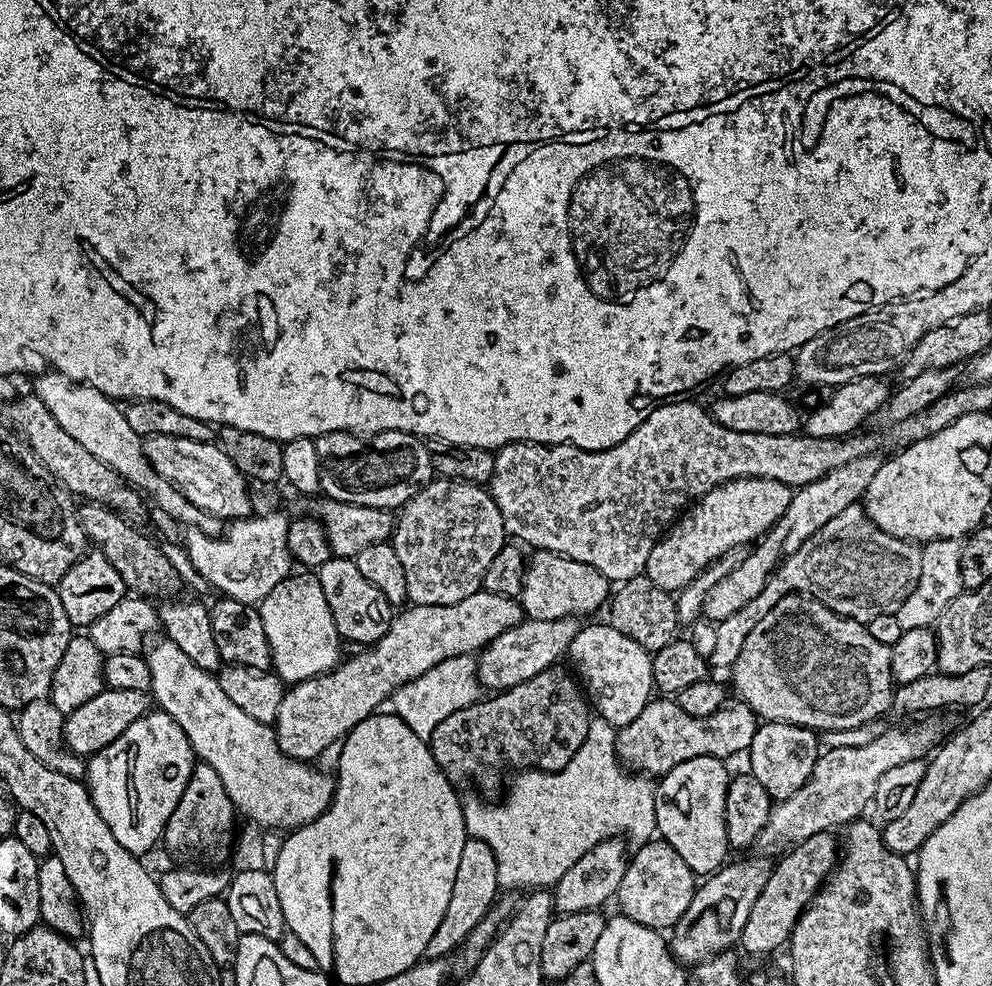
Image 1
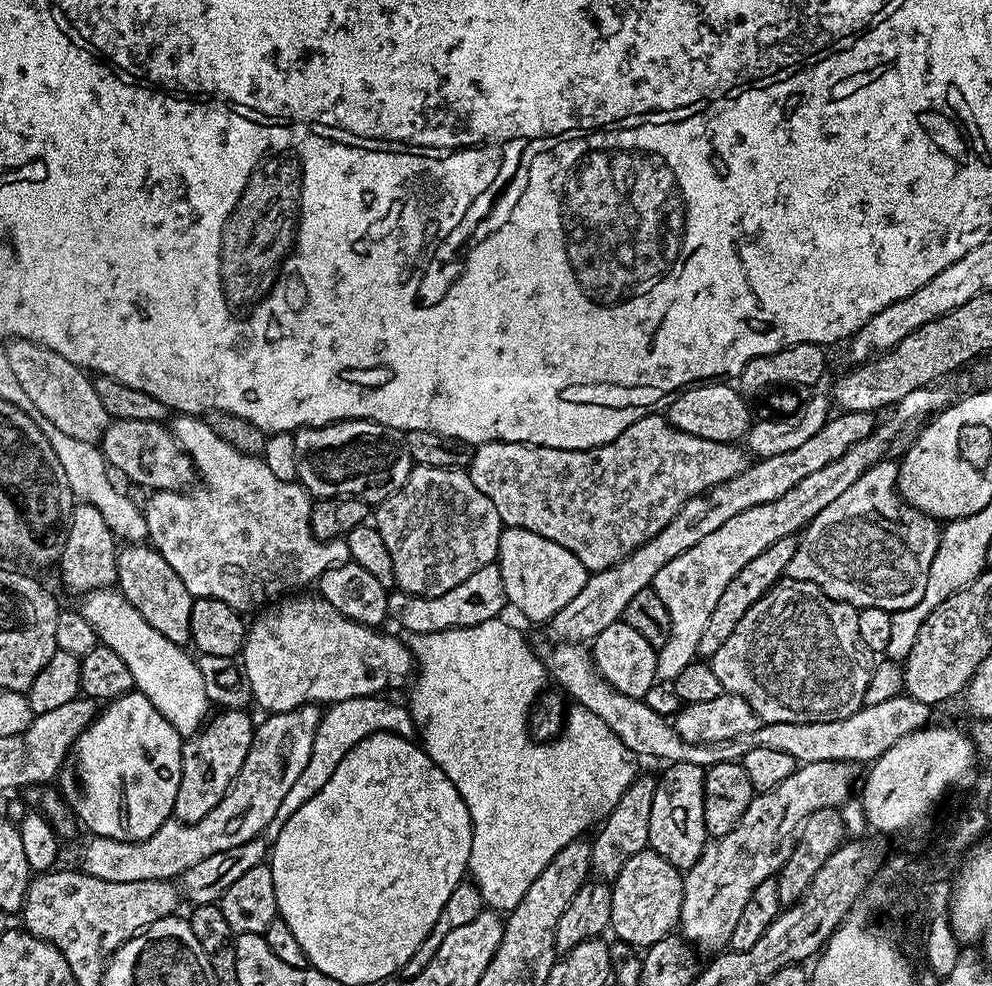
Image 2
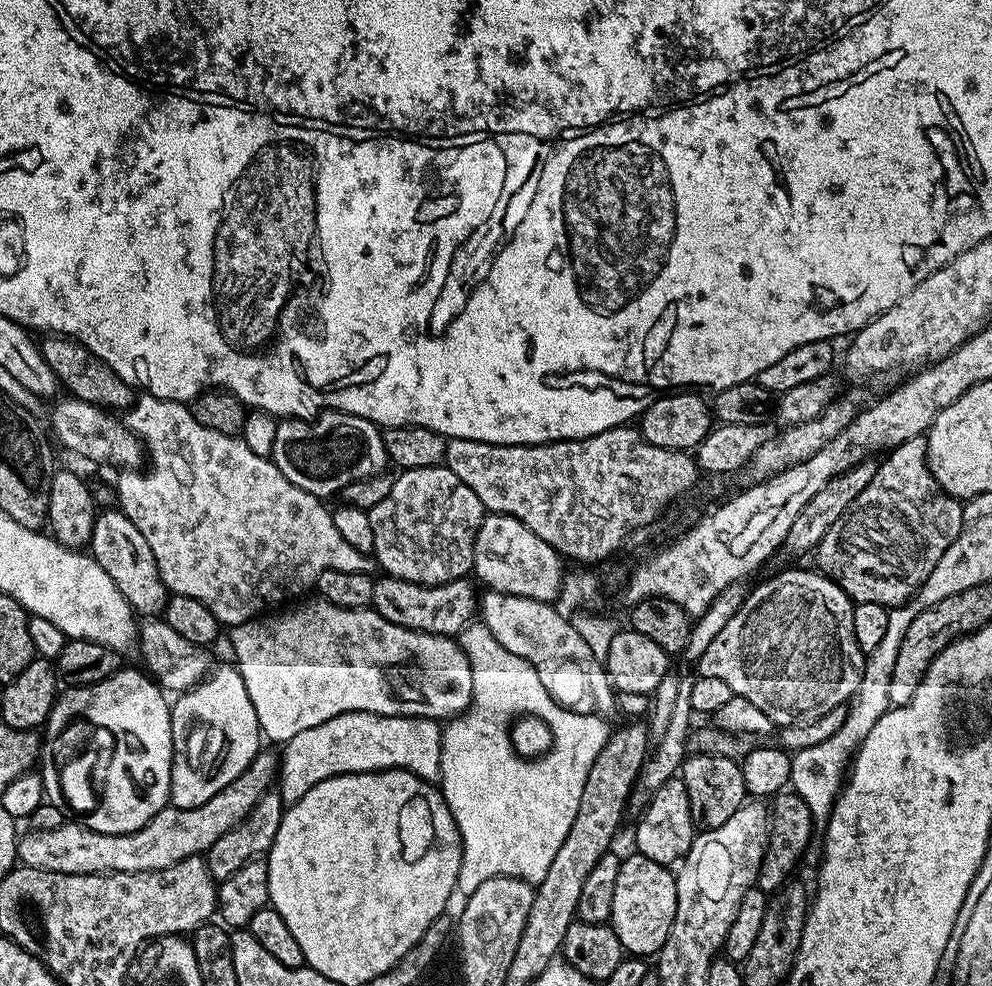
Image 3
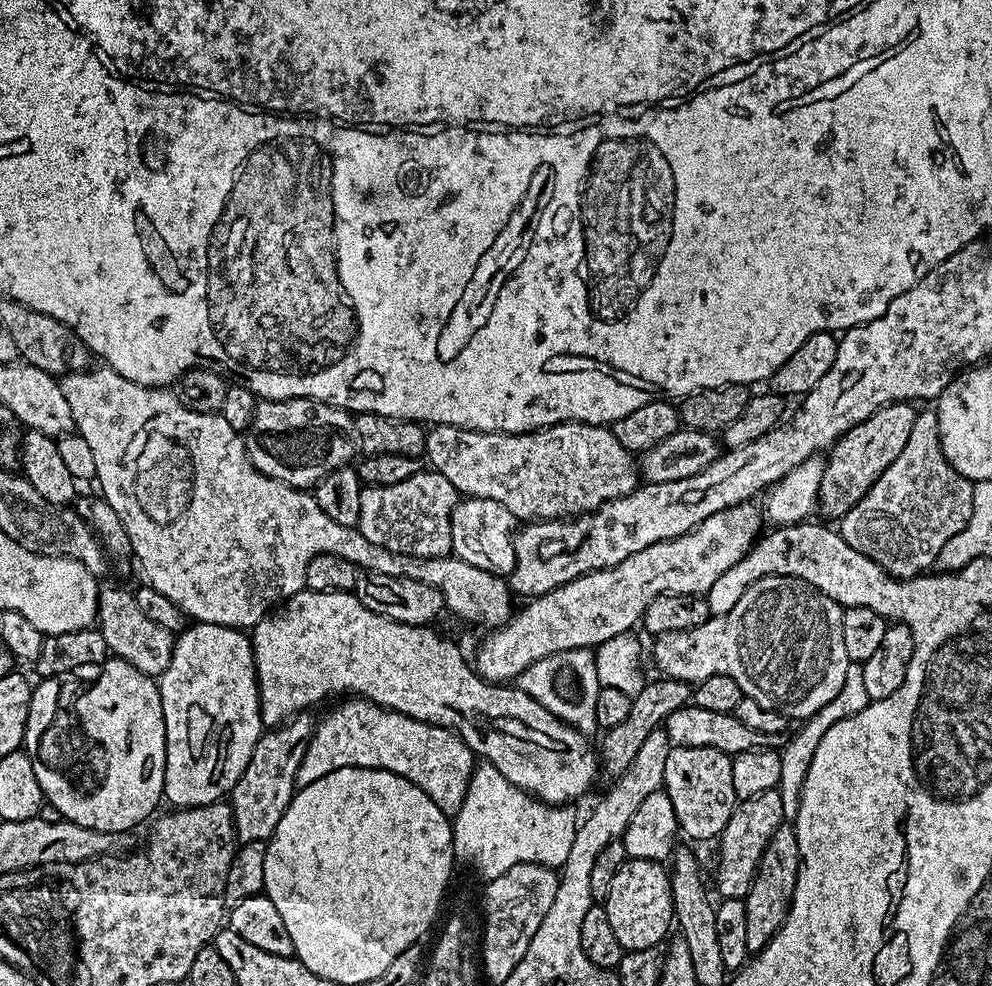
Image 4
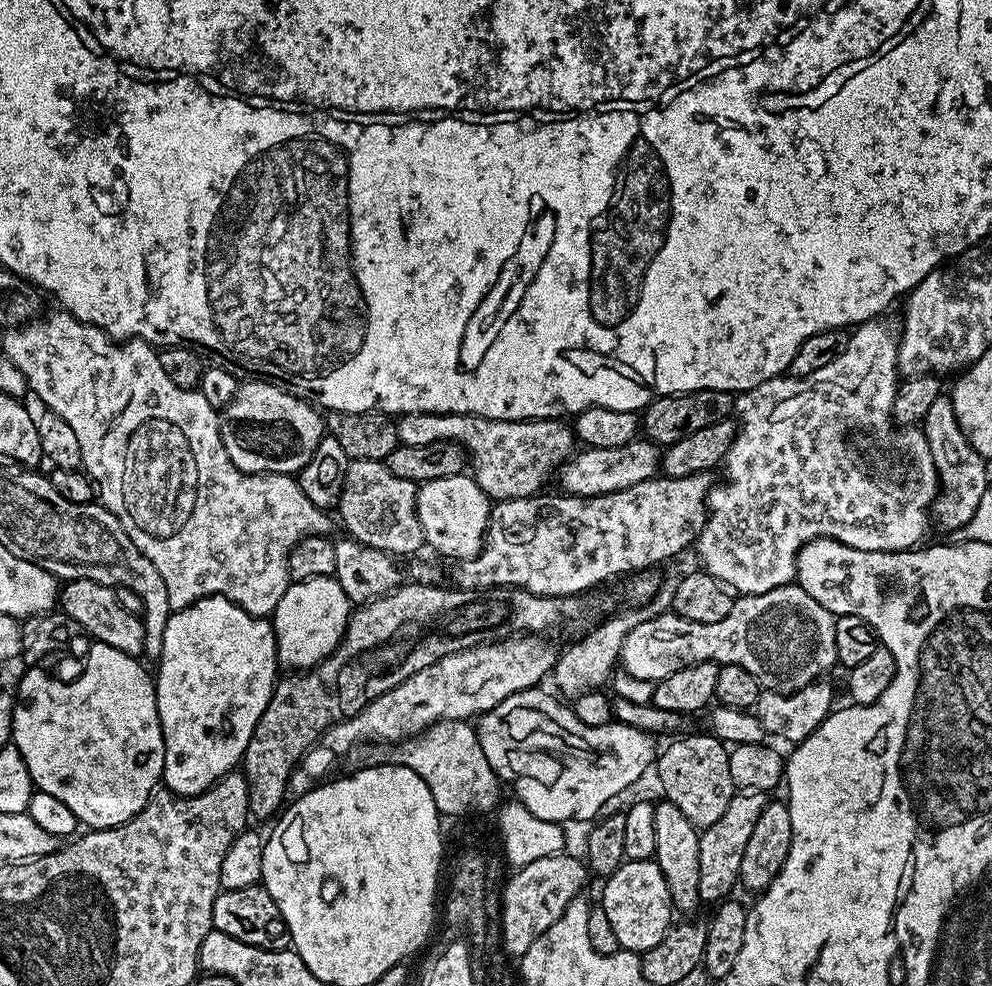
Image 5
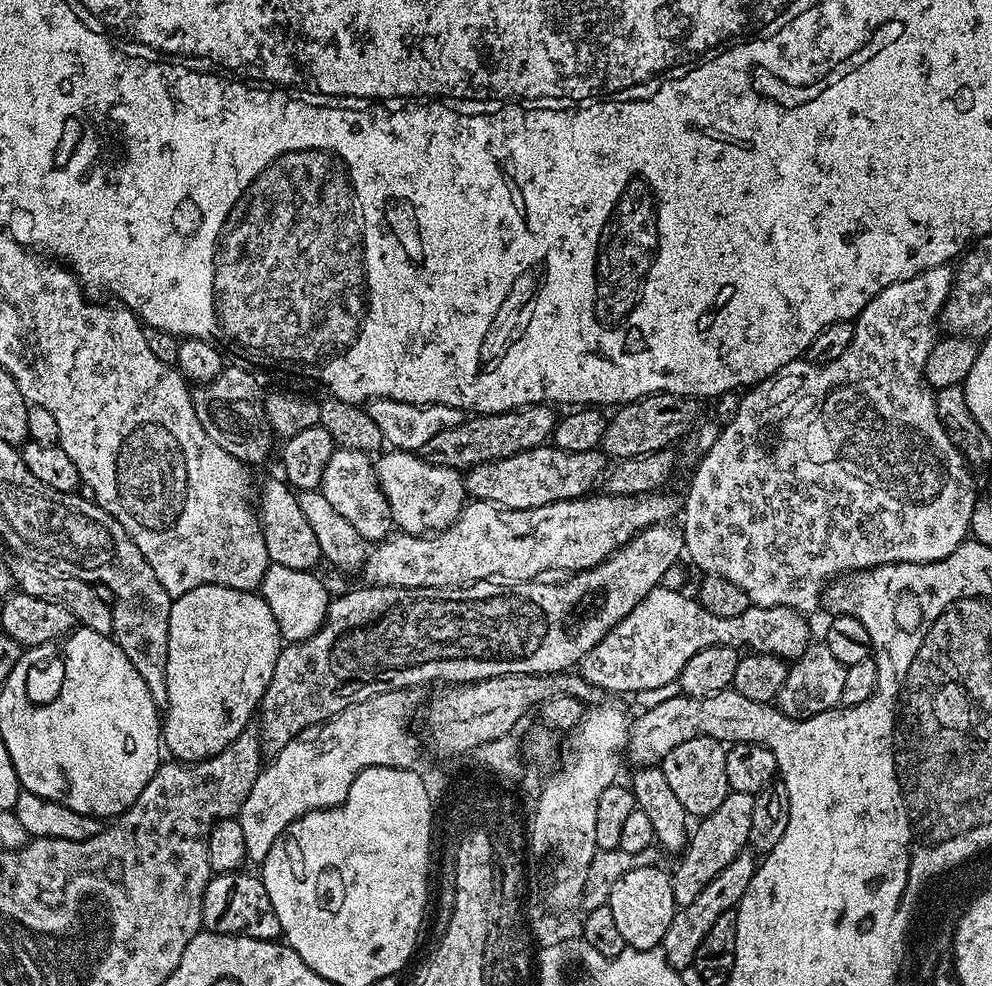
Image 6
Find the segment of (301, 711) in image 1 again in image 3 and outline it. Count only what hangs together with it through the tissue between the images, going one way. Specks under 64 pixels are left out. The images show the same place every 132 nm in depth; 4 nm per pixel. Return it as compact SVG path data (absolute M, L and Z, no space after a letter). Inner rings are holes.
M261 750L256 753L250 766L246 766L246 770L242 770L242 774L238 774L238 778L234 778L234 782L230 782L230 786L226 786L221 792L214 794L214 798L210 798L210 802L206 802L202 806L163 808L158 814L154 814L154 818L150 818L150 822L146 822L146 826L142 826L137 832L127 832L126 834L102 834L98 830L90 830L86 826L71 822L66 822L54 830L29 831L28 836L19 837L16 845L16 858L25 868L41 868L47 872L61 872L62 874L153 872L169 868L191 856L207 853L208 848L214 846L214 842L218 842L218 838L222 838L222 834L226 834L226 830L237 828L248 817L250 810L254 810L254 806L264 797L265 792L273 787L277 776L277 753Z

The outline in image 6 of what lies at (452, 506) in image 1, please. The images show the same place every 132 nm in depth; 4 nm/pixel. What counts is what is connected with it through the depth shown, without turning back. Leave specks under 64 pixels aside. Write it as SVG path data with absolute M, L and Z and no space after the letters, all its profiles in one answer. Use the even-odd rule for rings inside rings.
M345 448L333 450L330 460L326 462L326 470L322 470L318 491L326 494L330 506L334 506L334 510L338 510L338 514L342 514L342 518L358 530L365 542L379 542L393 531L392 515L380 485L376 483L374 460L369 453Z

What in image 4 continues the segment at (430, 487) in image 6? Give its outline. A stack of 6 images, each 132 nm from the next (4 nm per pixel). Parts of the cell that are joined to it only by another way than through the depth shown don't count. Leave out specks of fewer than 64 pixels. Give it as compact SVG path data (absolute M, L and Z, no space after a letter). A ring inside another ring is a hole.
M464 498L452 511L452 552L462 562L478 566L478 570L493 572L495 576L511 577L514 570L514 533L517 531L516 517L493 500L486 498Z

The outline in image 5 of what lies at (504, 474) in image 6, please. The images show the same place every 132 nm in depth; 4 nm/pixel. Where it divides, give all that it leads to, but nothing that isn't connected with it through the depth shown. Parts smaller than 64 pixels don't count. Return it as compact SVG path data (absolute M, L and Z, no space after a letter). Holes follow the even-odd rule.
M647 438L631 440L626 446L585 447L580 451L565 460L558 469L559 491L569 496L601 496L626 490L630 486L638 486L638 482L653 479L660 472L661 445L653 444Z

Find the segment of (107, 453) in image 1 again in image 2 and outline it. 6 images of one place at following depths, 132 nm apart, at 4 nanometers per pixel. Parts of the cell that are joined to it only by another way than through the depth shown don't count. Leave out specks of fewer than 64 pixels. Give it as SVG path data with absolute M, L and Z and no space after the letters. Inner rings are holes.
M9 339L3 351L10 361L10 370L14 370L23 392L28 395L30 402L34 402L34 406L38 406L38 411L46 417L47 421L54 422L60 431L70 435L71 438L80 439L88 444L96 444L99 441L104 431L108 429L110 417L106 414L106 406L102 406L102 401L98 399L95 383L85 369L66 362L62 354L54 354L54 350L29 340Z

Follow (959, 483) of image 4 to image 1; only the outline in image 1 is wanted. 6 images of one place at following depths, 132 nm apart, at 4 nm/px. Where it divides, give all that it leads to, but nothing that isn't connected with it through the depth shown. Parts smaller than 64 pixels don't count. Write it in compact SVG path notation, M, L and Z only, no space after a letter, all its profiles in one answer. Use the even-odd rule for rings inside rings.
M859 503L846 506L842 514L830 518L822 530L818 530L794 554L785 556L780 567L773 572L758 598L750 598L738 614L719 621L715 625L716 637L712 640L710 664L713 669L731 669L732 664L742 654L742 646L750 630L784 596L803 594L822 602L838 616L867 622L878 618L878 614L895 614L902 602L910 598L918 578L922 574L921 545L911 540L894 538L881 530Z

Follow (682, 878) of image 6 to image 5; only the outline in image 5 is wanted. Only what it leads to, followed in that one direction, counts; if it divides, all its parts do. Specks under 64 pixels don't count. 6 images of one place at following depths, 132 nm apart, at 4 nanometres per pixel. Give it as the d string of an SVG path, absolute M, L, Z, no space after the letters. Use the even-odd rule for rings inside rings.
M737 791L730 798L730 806L726 806L722 818L709 828L700 832L698 846L698 894L705 905L715 905L733 895L732 887L737 887L742 866L742 854L746 850L746 841L758 823L762 810L770 799L766 792Z

